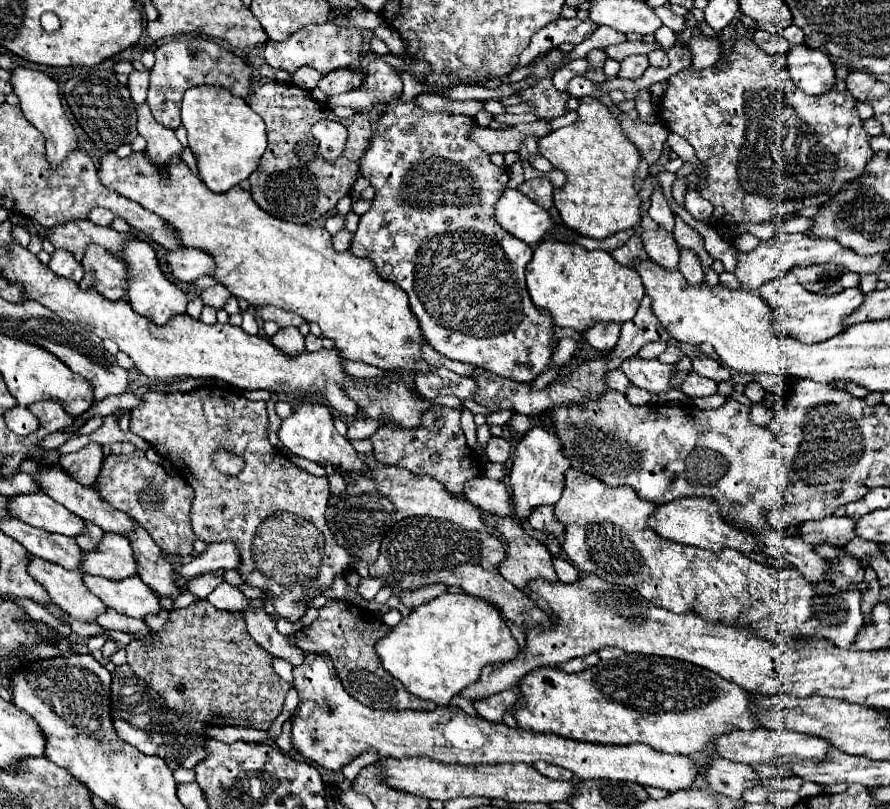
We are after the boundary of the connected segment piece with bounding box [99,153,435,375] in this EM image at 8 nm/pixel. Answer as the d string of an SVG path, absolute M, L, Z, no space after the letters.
M107 153L101 159L99 179L107 189L117 191L119 195L143 205L145 209L171 223L179 231L179 237L185 245L211 253L217 263L213 277L217 277L217 281L225 285L233 297L245 299L253 307L275 305L305 317L309 323L315 321L321 327L323 337L333 339L335 349L339 349L343 359L363 361L367 365L395 373L415 375L423 371L435 371L435 367L421 355L425 337L419 329L417 317L411 315L407 293L403 293L403 289L399 291L395 283L383 281L383 277L375 273L375 265L371 265L371 261L355 257L351 251L335 253L331 235L323 227L297 225L291 221L275 219L259 205L255 205L251 193L241 187L233 187L227 193L213 193L199 177L189 171L181 159L173 159L169 163L169 179L163 179L157 167L145 157L145 153L131 153L125 159L119 159L115 153Z

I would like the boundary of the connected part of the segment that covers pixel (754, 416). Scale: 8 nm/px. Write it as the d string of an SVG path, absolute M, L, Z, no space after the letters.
M751 405L751 415L749 417L751 417L751 423L765 427L769 423L769 419L773 417L773 409L767 409L763 405Z

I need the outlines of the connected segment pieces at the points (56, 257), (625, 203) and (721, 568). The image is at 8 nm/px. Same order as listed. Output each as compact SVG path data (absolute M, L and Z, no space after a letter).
M55 249L55 253L51 255L51 261L49 261L49 269L65 279L71 279L71 281L81 281L83 277L83 267L81 263L75 261L73 253L65 251L65 249Z
M581 97L581 105L579 105L577 113L579 113L579 119L573 125L555 129L547 137L539 139L539 153L543 157L547 157L553 167L561 169L567 175L563 189L553 191L555 207L565 223L565 227L569 227L581 235L593 237L593 239L605 239L609 235L615 235L617 231L635 227L637 221L641 221L641 217L643 217L641 215L641 197L635 187L637 167L641 163L641 157L639 157L639 149L635 149L635 145L631 145L631 141L627 141L627 135L623 133L619 119L595 97Z
M567 469L565 489L561 499L555 503L555 517L565 525L563 533L563 551L569 561L585 573L601 575L609 583L627 585L629 589L639 591L651 603L669 609L673 613L697 611L707 621L727 621L727 623L745 623L753 633L775 641L791 643L795 637L825 637L839 647L849 647L863 625L863 615L859 609L861 595L855 587L849 587L849 603L845 601L845 591L839 591L829 581L809 583L797 569L773 569L761 563L751 561L747 555L735 549L721 549L721 553L699 549L683 543L671 543L659 537L649 525L647 519L655 511L655 503L643 501L631 487L609 487L603 485L597 477L589 477L579 469Z

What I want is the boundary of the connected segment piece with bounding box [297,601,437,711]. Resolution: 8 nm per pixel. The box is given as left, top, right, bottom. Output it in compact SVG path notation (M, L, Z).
M327 601L327 605L319 609L319 617L307 627L305 637L297 645L305 653L307 651L329 653L333 657L337 675L345 691L371 709L413 709L413 711L435 709L437 707L435 703L417 699L415 695L407 693L407 689L395 677L391 677L391 673L387 673L383 665L379 665L375 645L379 639L383 639L391 631L391 627L375 617L377 617L375 613L359 605L353 605L347 601Z

